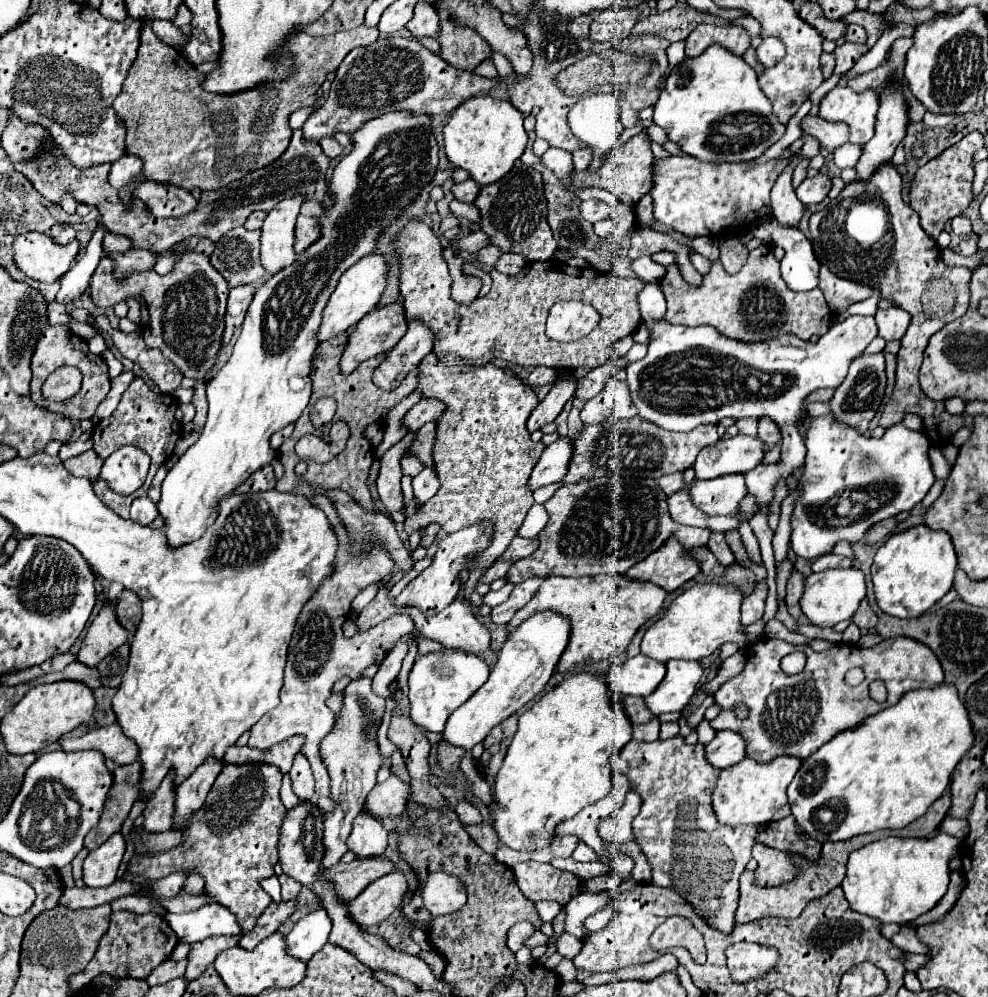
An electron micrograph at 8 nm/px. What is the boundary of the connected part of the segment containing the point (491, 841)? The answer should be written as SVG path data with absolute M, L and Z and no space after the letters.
M479 823L479 825L465 825L465 831L469 837L489 855L495 853L497 849L497 835L493 833L493 827L489 823Z

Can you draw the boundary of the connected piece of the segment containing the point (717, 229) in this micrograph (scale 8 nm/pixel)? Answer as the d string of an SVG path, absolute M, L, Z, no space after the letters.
M689 155L683 157L667 157L667 159L655 159L653 161L653 187L649 191L653 199L653 217L655 221L661 221L675 231L695 239L695 237L719 237L725 233L731 233L731 227L735 221L739 223L741 217L747 217L747 227L755 219L763 219L771 215L771 187L775 185L777 177L783 173L789 159L771 159L765 163L749 165L749 163L703 163Z

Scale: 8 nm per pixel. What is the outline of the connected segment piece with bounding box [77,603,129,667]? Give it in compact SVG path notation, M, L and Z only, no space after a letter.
M113 603L103 605L101 613L95 617L95 621L91 623L81 643L77 661L87 667L95 667L109 653L125 645L127 639L129 639L129 633L121 629L121 625L117 623L117 617L113 617Z

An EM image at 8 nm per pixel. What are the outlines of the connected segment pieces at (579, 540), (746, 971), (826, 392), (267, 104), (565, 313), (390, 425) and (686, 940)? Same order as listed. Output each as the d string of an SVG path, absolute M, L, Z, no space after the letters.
M607 475L593 481L579 481L577 485L565 485L555 491L555 495L545 503L551 519L545 529L539 533L539 547L525 559L515 561L505 575L507 583L521 583L529 577L595 577L595 575L625 575L635 563L643 561L647 555L657 551L667 539L677 537L677 541L693 549L697 545L707 545L709 531L693 529L679 523L673 523L667 511L667 495L661 491L655 479L627 479Z
M735 943L725 949L727 967L731 973L741 976L741 981L749 981L753 977L763 977L773 969L777 961L775 949L765 949L756 943Z
M825 388L819 389L811 393L803 403L803 413L806 412L807 405L812 402L828 403L834 394L835 389Z
M147 23L143 27L137 59L133 61L127 79L123 81L121 93L113 101L113 109L127 129L125 153L137 155L143 161L143 171L137 179L169 183L175 187L183 187L187 191L191 189L211 191L223 187L223 183L231 183L235 179L245 177L251 171L261 169L261 165L273 163L289 145L291 139L289 115L301 107L313 107L317 101L317 91L325 81L327 73L337 71L339 63L345 59L345 55L351 49L361 45L371 45L377 39L377 35L379 35L377 27L369 29L365 25L351 31L339 31L327 37L313 37L307 33L299 33L285 47L285 51L289 51L295 59L295 73L287 81L269 81L255 89L235 95L213 95L209 91L203 91L201 87L203 73L199 73L193 65L189 65L189 61L185 61L185 57L177 49L159 41L151 31L151 25Z
M559 301L551 307L547 319L547 339L575 341L591 333L597 327L601 315L581 301Z
M411 393L409 397L405 397L401 403L397 403L395 407L391 407L391 409L387 411L385 437L383 437L381 445L375 449L375 459L381 459L383 453L385 453L389 447L393 447L399 439L405 437L405 429L401 429L401 417L403 417L417 401L421 401L421 399L417 397L417 393Z
M668 917L650 937L650 945L656 951L662 948L686 948L695 963L705 963L705 941L689 921L683 917Z

